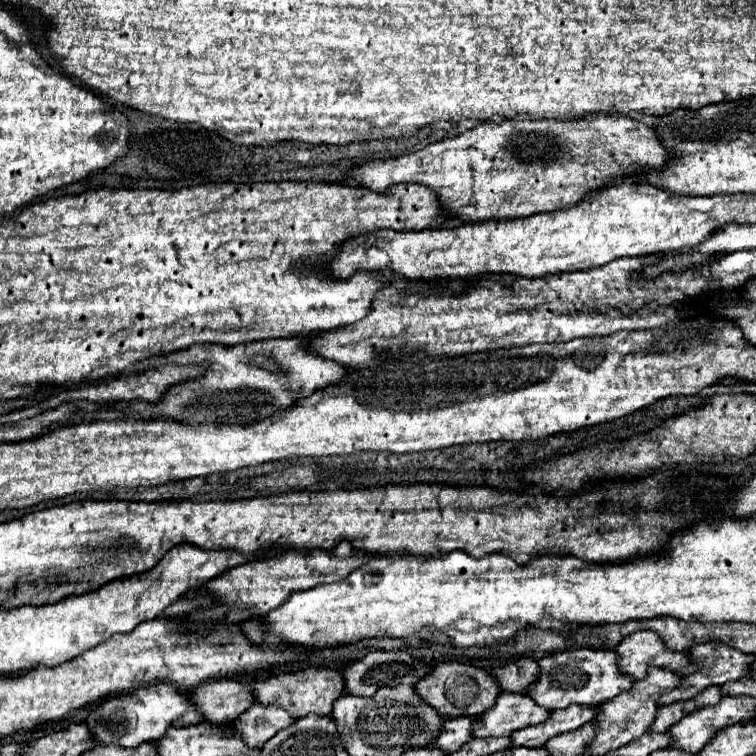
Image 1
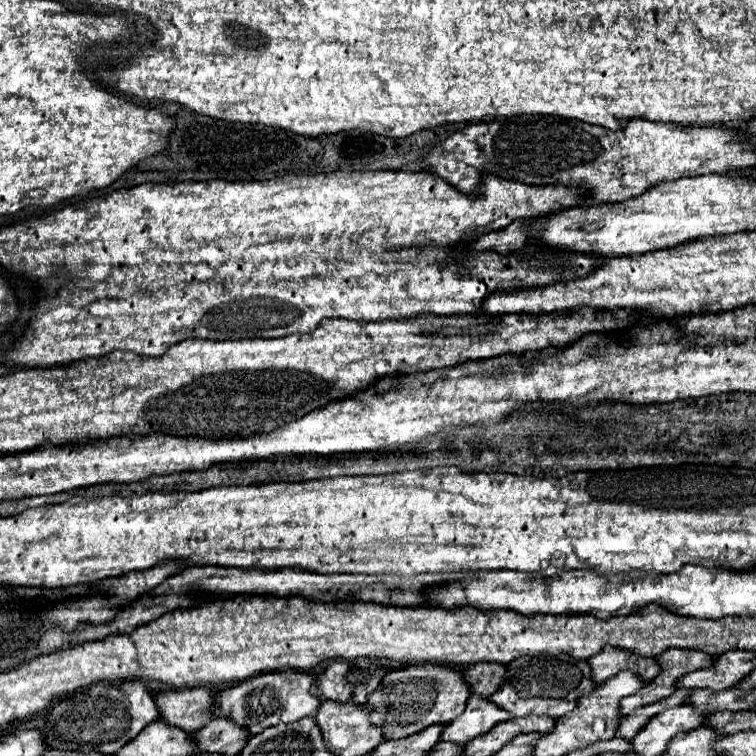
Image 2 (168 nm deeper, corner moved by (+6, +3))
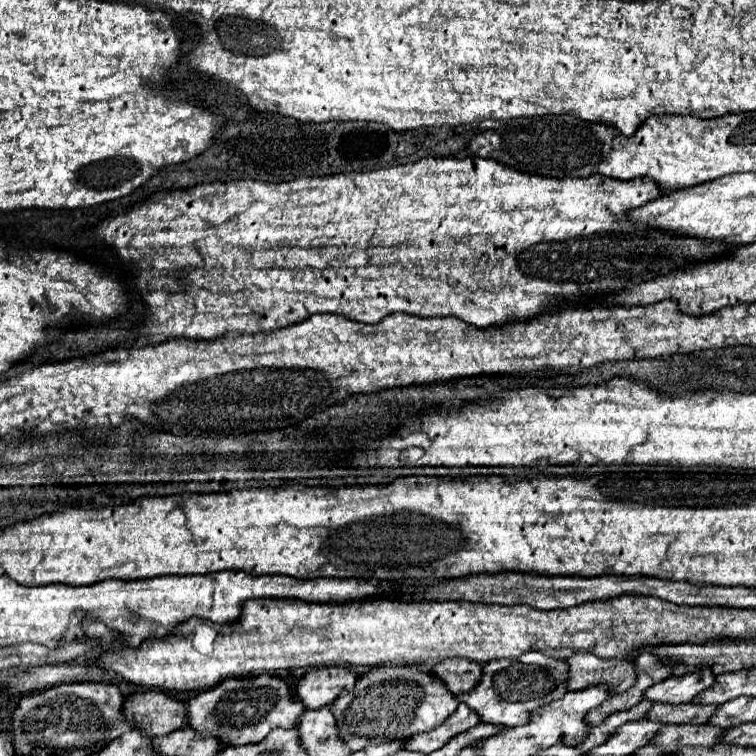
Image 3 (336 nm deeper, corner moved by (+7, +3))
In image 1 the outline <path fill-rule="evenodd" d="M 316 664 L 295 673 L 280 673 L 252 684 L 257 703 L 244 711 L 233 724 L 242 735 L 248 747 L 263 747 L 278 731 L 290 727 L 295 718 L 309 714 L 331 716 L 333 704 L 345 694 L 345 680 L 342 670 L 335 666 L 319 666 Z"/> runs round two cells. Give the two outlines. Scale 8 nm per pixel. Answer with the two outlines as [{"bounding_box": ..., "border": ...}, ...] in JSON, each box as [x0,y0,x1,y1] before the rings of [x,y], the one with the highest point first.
[{"bounding_box":[252,664,345,718],"border":[[[316,664],[295,673],[280,673],[252,684],[257,703],[284,708],[293,718],[305,717],[309,714],[331,716],[333,704],[345,694],[345,680],[342,670],[335,666],[319,666]]]},{"bounding_box":[233,703,295,747],"border":[[[254,703],[233,724],[248,747],[263,747],[278,731],[290,727],[295,718],[284,708]]]}]

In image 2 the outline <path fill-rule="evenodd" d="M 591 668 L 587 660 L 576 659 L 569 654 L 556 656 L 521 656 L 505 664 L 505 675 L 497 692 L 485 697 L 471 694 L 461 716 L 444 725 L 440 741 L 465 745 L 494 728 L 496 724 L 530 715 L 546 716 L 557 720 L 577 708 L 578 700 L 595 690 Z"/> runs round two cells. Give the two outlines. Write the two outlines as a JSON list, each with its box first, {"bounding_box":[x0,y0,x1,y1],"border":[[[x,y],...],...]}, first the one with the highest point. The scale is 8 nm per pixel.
[{"bounding_box":[487,653,595,720],"border":[[[563,653],[556,656],[521,656],[505,664],[502,685],[487,699],[514,718],[535,715],[557,720],[560,716],[573,712],[574,708],[577,708],[578,700],[589,695],[595,687],[587,660],[576,659]]]},{"bounding_box":[440,694,512,745],"border":[[[471,694],[464,713],[444,725],[440,741],[465,745],[466,742],[486,734],[496,724],[512,718],[509,712],[489,702],[487,697]]]}]

